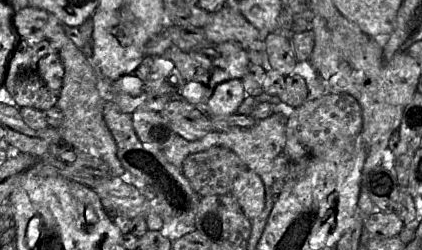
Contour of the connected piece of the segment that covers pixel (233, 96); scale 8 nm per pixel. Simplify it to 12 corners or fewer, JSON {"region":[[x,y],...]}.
{"region":[[243,80],[220,85],[206,114],[239,114],[247,100]]}

